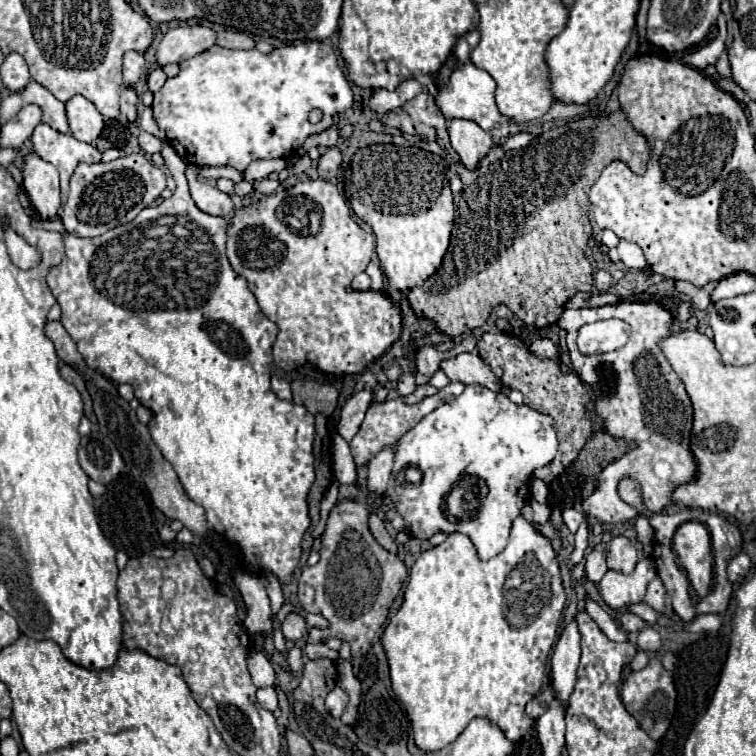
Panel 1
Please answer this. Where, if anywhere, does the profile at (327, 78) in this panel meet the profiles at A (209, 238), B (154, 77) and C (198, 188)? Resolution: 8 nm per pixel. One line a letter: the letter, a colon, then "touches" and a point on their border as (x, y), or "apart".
A: touches (176, 151)
B: touches (161, 86)
C: touches (193, 163)

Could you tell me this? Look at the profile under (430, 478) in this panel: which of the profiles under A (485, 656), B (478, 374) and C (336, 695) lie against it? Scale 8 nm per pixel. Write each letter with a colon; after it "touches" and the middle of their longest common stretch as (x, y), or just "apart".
A: touches (474, 545)
B: touches (484, 386)
C: apart

